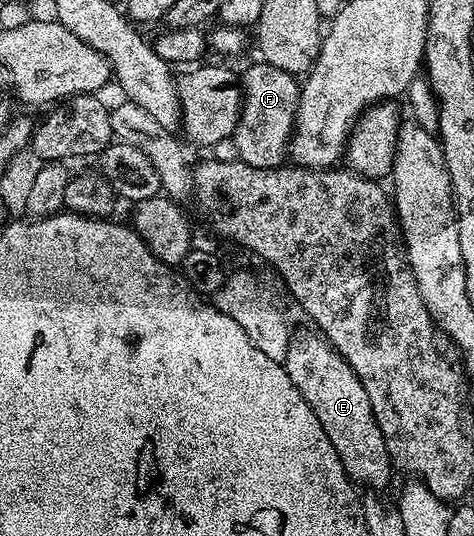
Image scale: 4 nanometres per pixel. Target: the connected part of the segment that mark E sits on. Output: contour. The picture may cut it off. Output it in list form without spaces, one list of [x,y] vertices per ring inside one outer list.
[[[316,337],[305,338],[302,342],[290,341],[289,349],[283,355],[285,371],[291,376],[291,384],[299,388],[303,400],[307,400],[311,412],[319,416],[319,424],[323,424],[323,432],[327,432],[327,440],[331,440],[347,476],[358,487],[370,486],[370,491],[381,492],[381,489],[392,480],[393,474],[395,475],[395,467],[393,457],[389,454],[388,441],[379,428],[377,417],[371,408],[371,400],[367,400],[367,388],[363,388],[359,376],[355,376],[353,369],[345,363],[345,359],[333,346],[324,337]]]

